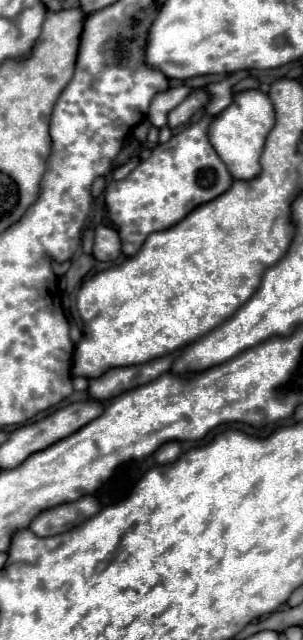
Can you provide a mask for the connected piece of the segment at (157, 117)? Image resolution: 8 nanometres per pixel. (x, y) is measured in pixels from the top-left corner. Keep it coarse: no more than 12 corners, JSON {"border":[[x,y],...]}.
{"border":[[168,88],[154,96],[148,120],[164,126],[166,116],[176,108],[192,88]]}

